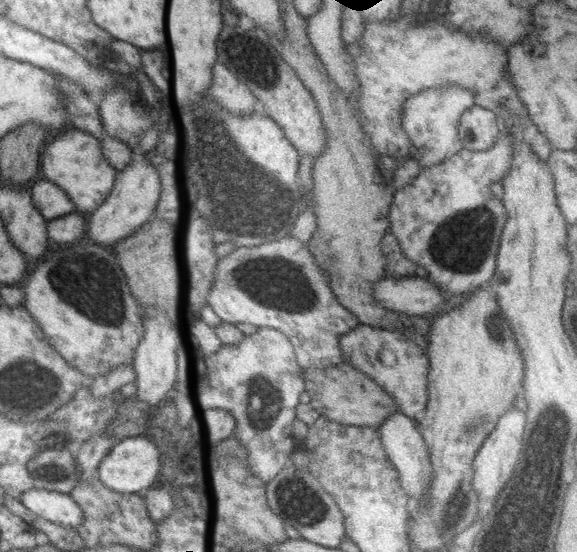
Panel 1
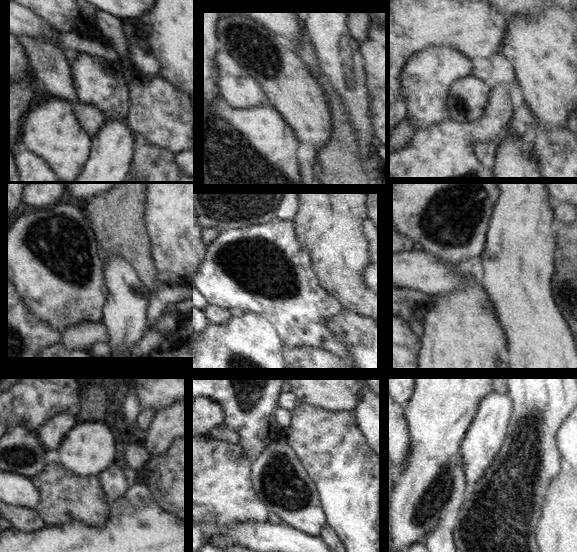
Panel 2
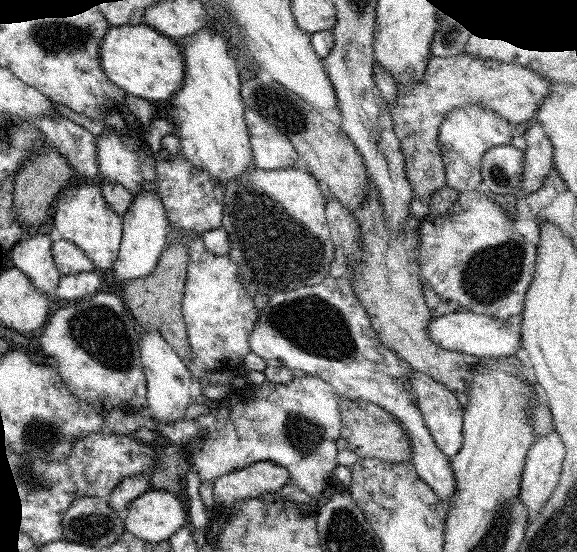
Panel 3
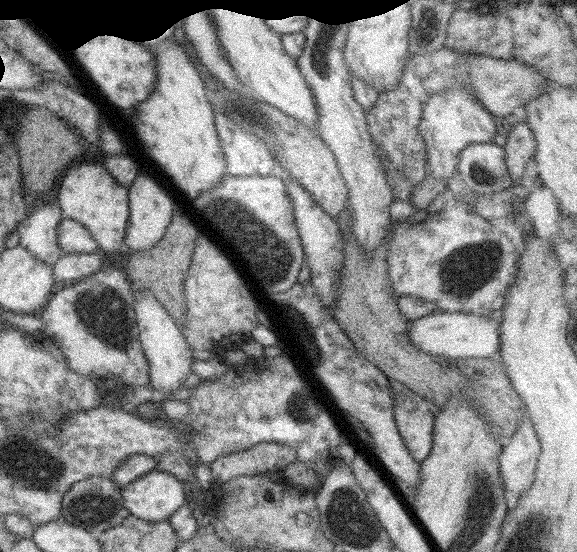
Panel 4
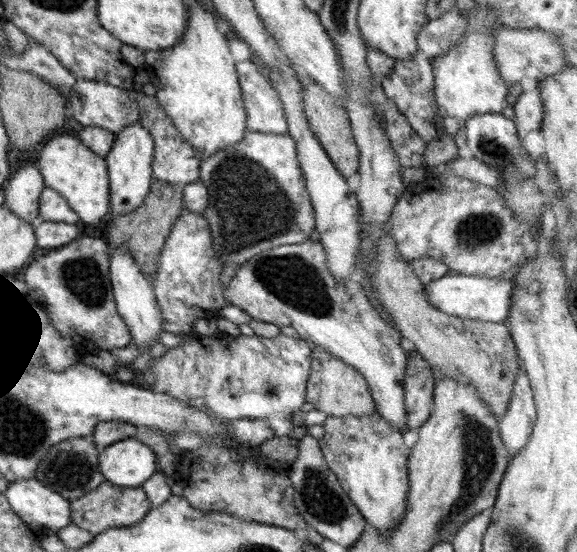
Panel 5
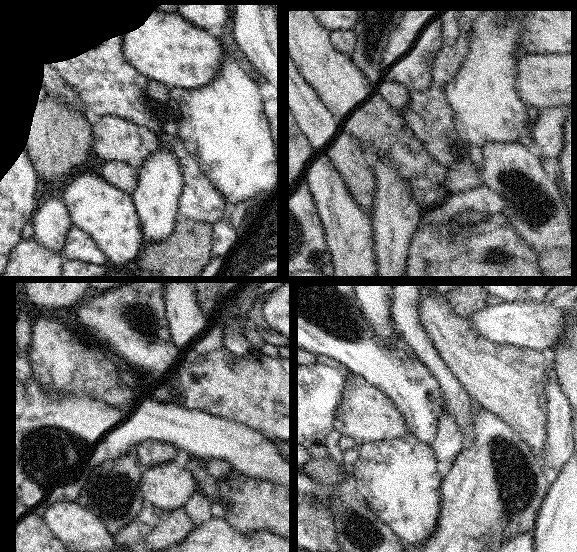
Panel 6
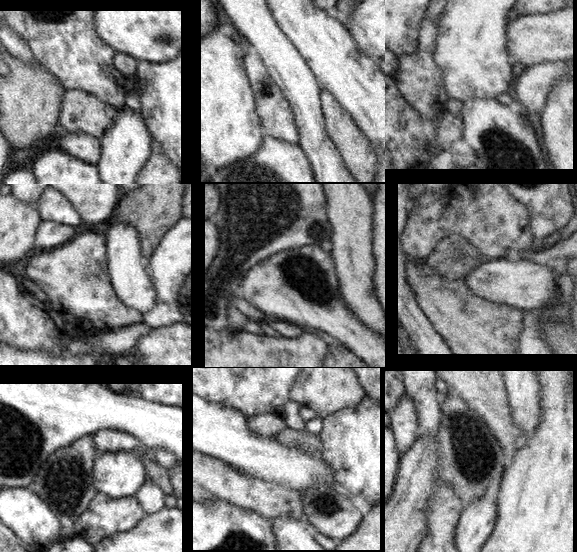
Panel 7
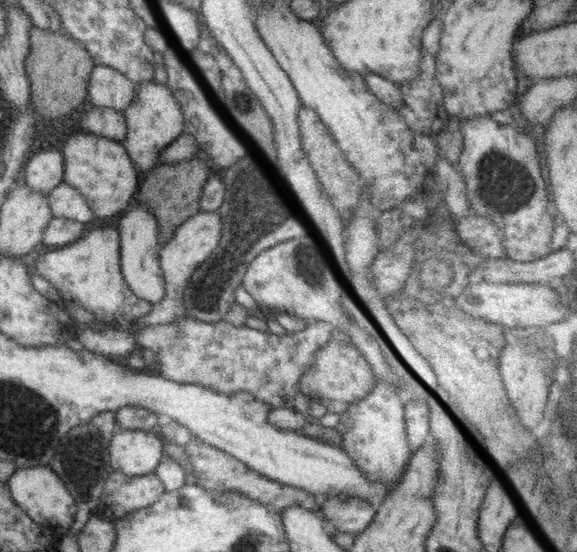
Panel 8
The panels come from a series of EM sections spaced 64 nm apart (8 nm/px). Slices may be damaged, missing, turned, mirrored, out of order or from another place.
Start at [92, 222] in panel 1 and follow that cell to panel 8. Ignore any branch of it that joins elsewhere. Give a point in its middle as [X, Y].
[154, 121]

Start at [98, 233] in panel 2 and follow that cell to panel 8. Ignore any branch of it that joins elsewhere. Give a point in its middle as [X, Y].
[174, 190]

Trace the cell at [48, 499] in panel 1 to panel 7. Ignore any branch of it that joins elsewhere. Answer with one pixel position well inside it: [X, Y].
[20, 508]

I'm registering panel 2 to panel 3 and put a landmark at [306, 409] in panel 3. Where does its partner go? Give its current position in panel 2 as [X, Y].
[248, 348]

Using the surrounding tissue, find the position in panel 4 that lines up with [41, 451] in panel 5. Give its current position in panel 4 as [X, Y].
[67, 488]

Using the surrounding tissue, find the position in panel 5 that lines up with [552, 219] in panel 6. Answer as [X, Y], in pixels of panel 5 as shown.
[533, 190]

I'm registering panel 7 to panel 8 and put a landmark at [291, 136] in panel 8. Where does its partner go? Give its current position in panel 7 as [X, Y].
[316, 122]

